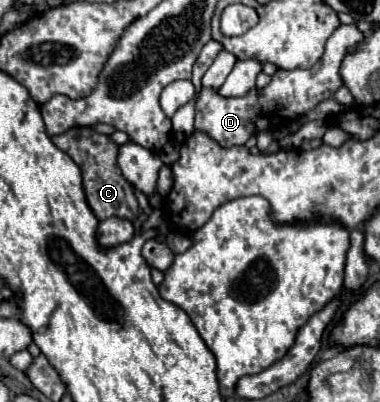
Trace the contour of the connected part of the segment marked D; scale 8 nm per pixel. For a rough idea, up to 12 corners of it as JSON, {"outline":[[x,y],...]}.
{"outline":[[339,26],[307,70],[277,70],[261,92],[201,88],[195,130],[243,146],[311,112],[343,86],[363,34]]}

